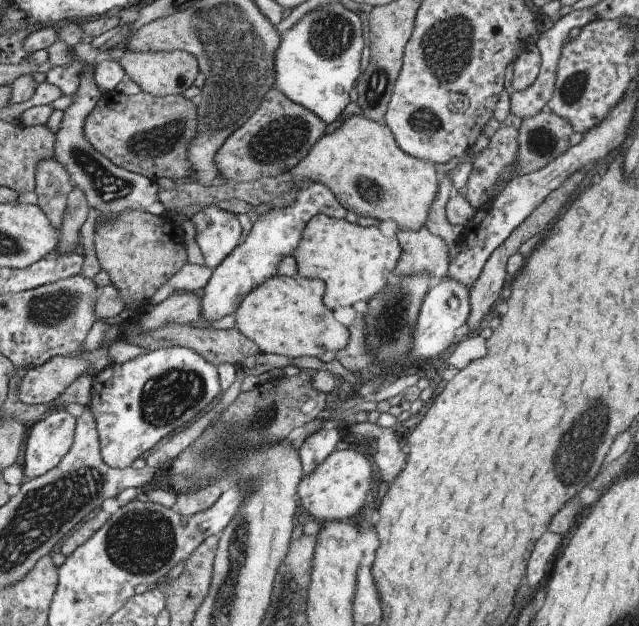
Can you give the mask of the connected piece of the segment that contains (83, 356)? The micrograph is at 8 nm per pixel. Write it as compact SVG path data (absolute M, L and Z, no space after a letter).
M100 347L93 351L85 351L74 357L55 356L46 361L43 365L29 368L26 375L22 377L20 389L18 390L19 400L29 406L45 405L51 406L54 400L59 400L61 395L74 383L87 369L94 370L94 377L97 372L101 372L106 367L113 365L113 361L108 357L109 347Z

